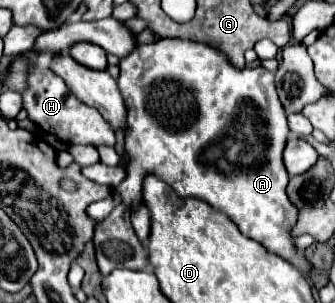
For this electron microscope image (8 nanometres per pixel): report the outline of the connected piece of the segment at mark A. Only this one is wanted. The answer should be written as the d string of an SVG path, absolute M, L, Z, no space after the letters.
M161 38L157 42L151 42L151 44L139 44L129 56L121 58L119 62L119 68L121 68L121 74L119 74L119 90L121 90L121 96L125 100L125 108L127 108L127 134L125 134L125 148L129 150L129 164L127 164L127 178L117 186L117 192L123 196L123 204L129 206L129 208L135 208L137 204L141 204L141 198L143 198L143 180L147 174L153 174L167 182L179 196L195 196L195 198L201 198L205 202L209 202L211 206L215 206L217 210L225 212L233 222L237 222L239 230L257 240L259 244L263 244L269 252L285 258L287 262L291 262L293 266L297 266L301 270L301 274L309 276L313 272L313 264L303 256L303 252L299 252L295 248L295 242L293 242L293 236L291 236L291 230L293 230L293 224L297 222L297 208L293 208L293 204L289 202L289 196L285 192L287 188L287 182L289 182L289 176L287 176L287 170L285 170L285 164L283 164L283 148L285 148L285 142L287 142L287 136L289 136L289 126L287 126L287 116L283 112L283 106L279 102L279 96L277 96L277 90L275 90L275 78L269 70L257 66L257 68L243 68L243 70L235 70L227 56L221 54L219 50L215 50L213 46L209 44L199 44L199 42L193 42L193 40L181 40L181 38Z

